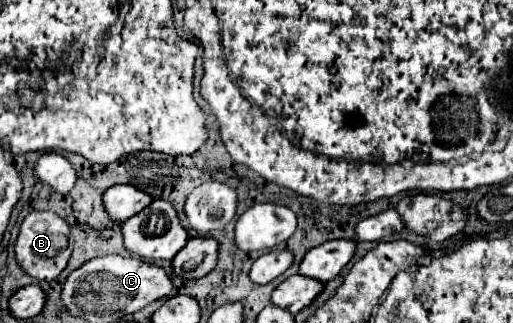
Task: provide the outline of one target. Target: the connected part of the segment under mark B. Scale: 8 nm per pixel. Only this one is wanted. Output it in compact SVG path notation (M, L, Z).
M30 212L26 216L20 228L20 236L16 240L16 258L28 276L36 278L38 282L52 282L66 268L70 254L70 226L64 218L54 212Z

